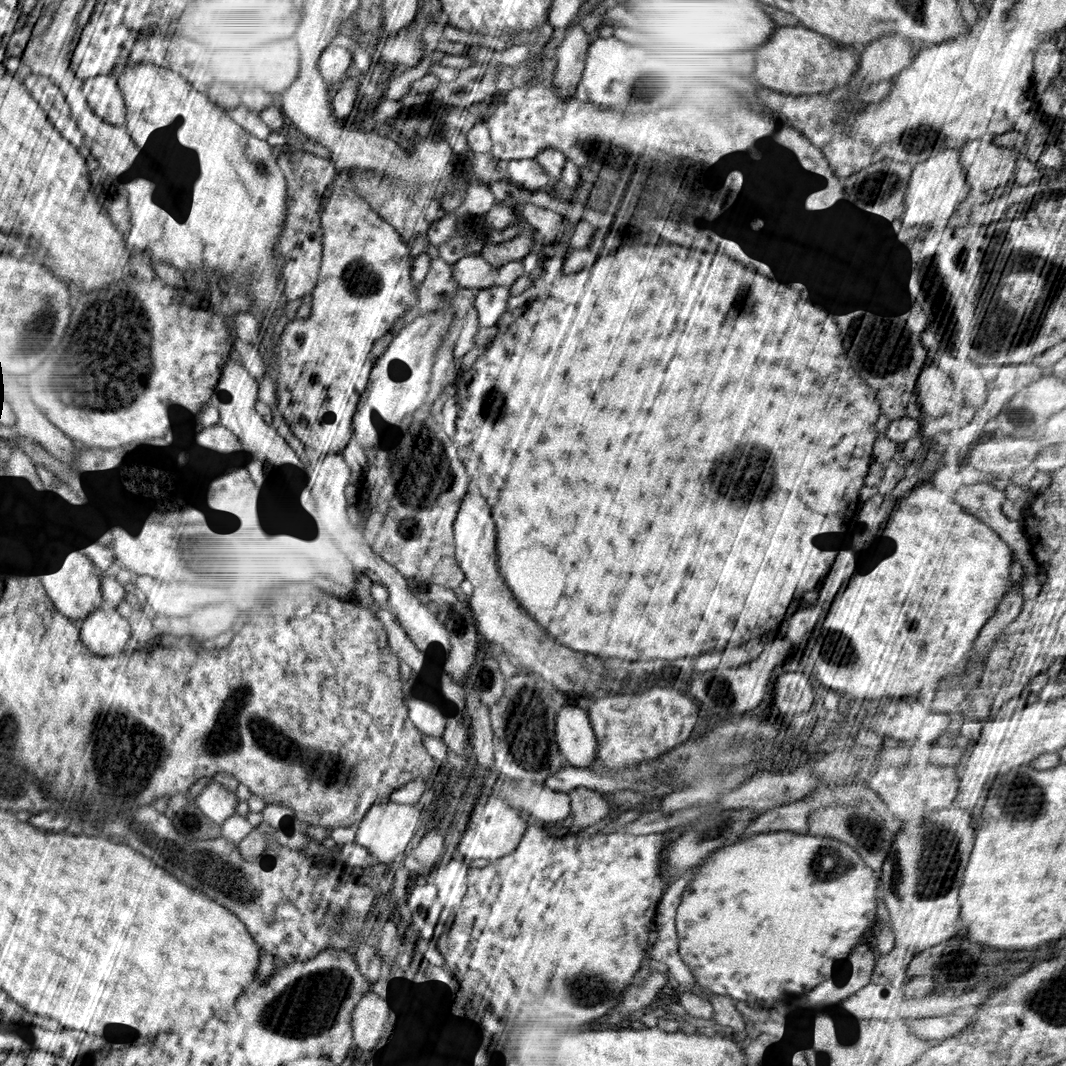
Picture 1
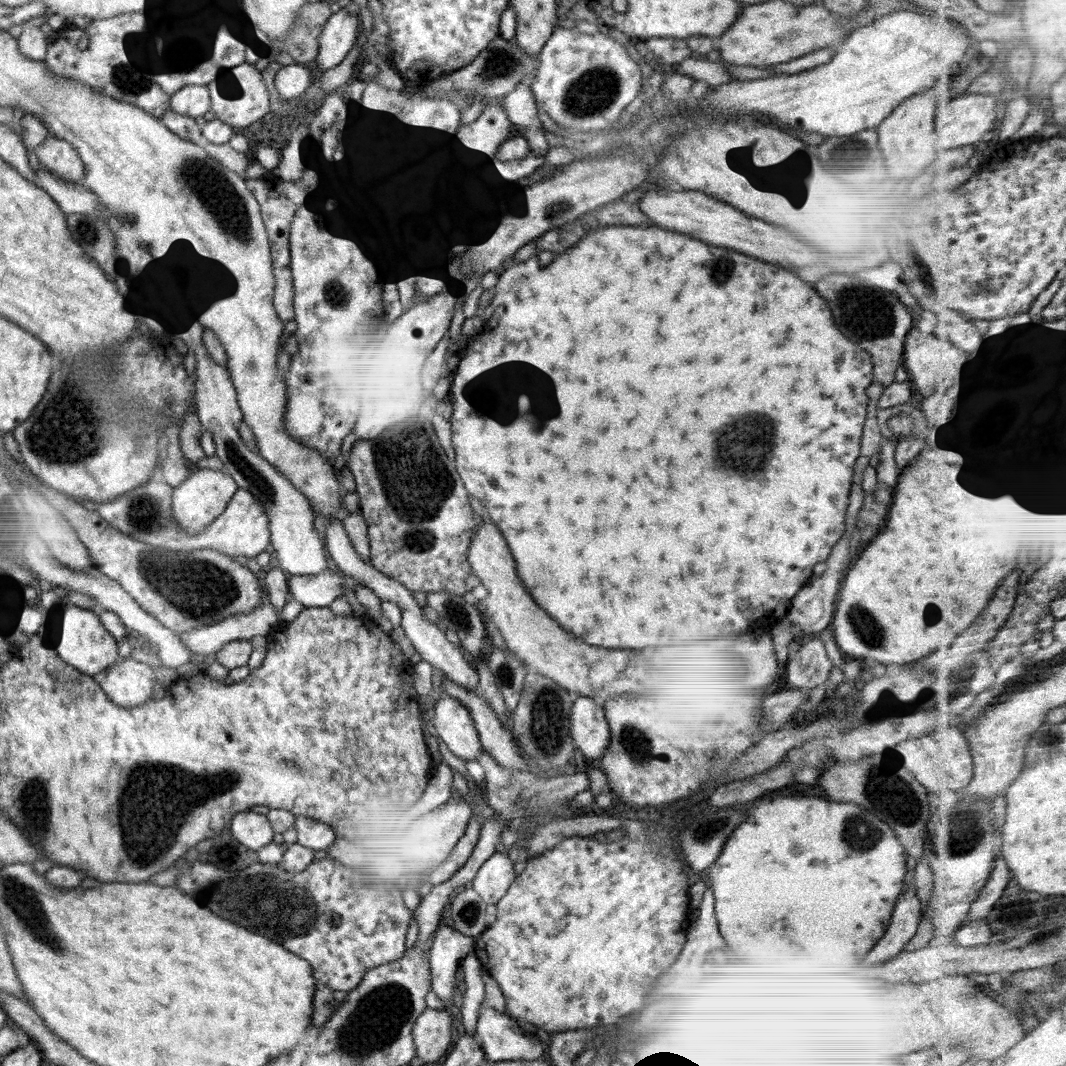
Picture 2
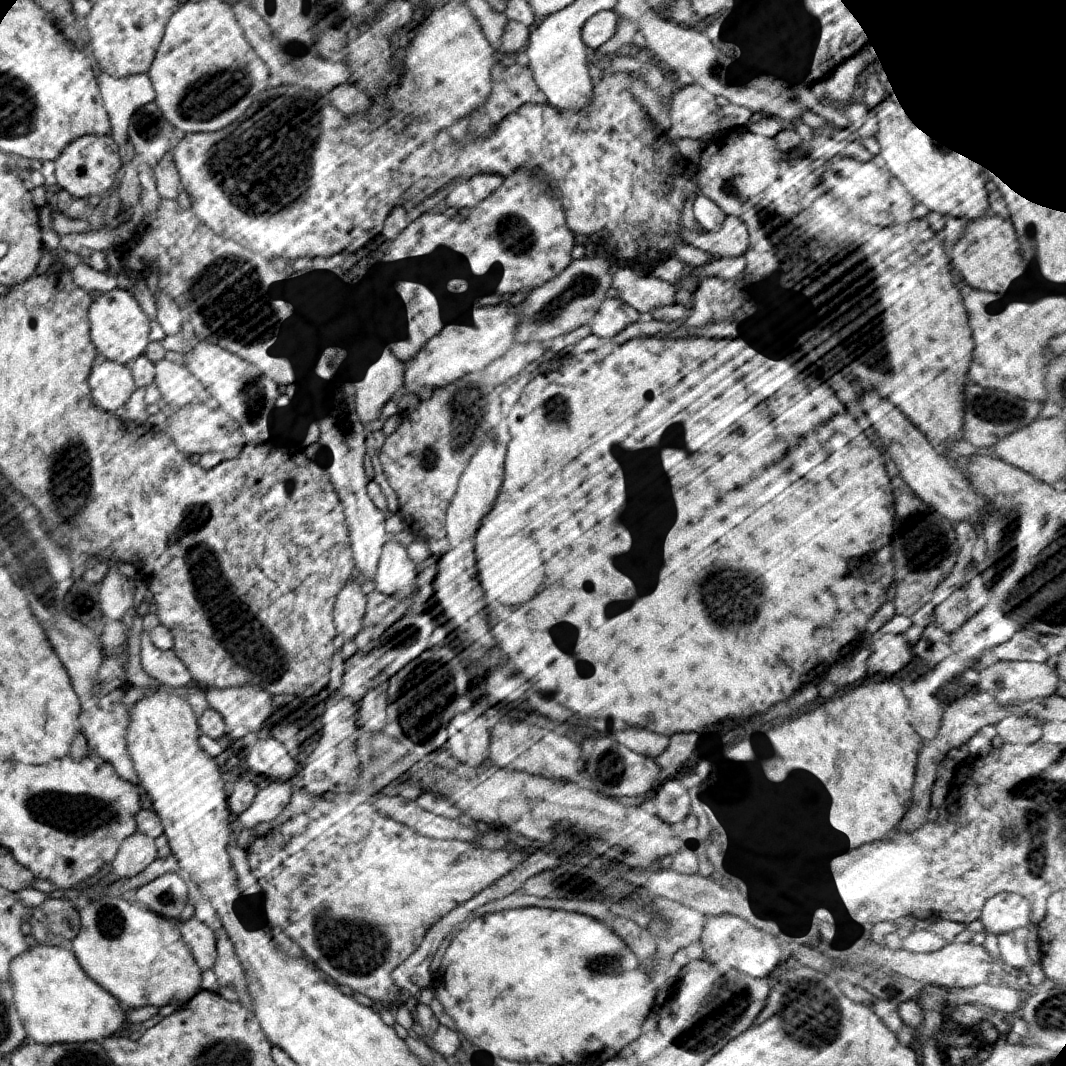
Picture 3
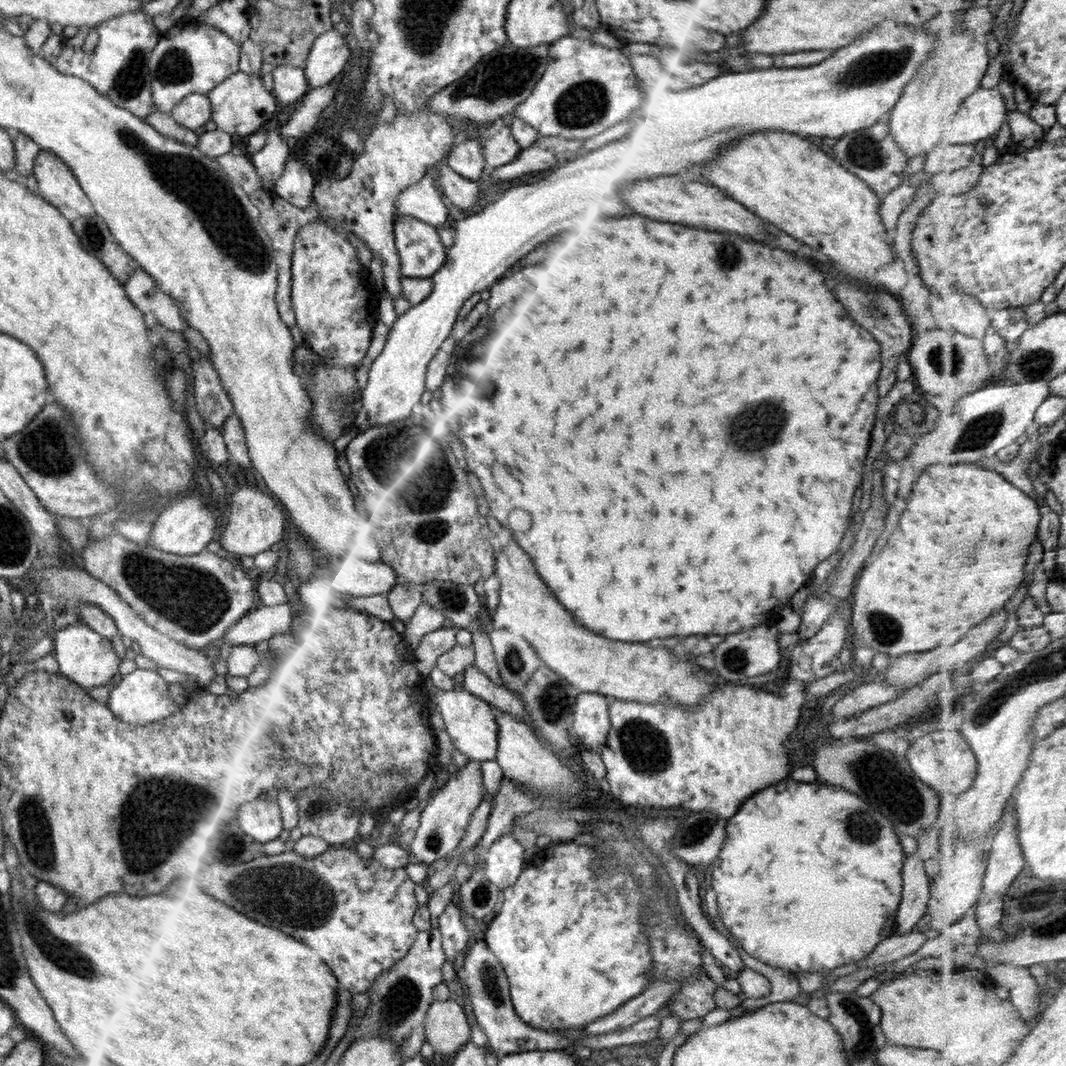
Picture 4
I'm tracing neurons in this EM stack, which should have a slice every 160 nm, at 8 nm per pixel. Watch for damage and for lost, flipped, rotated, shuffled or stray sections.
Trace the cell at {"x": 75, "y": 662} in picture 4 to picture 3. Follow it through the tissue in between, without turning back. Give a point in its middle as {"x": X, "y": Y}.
{"x": 119, "y": 330}

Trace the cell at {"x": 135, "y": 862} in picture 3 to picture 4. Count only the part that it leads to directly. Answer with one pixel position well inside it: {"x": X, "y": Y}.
{"x": 446, "y": 1027}

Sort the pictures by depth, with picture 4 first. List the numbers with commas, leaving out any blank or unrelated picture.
4, 2, 1, 3

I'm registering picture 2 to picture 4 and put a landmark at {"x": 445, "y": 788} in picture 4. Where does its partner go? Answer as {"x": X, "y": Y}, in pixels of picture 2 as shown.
{"x": 441, "y": 794}

